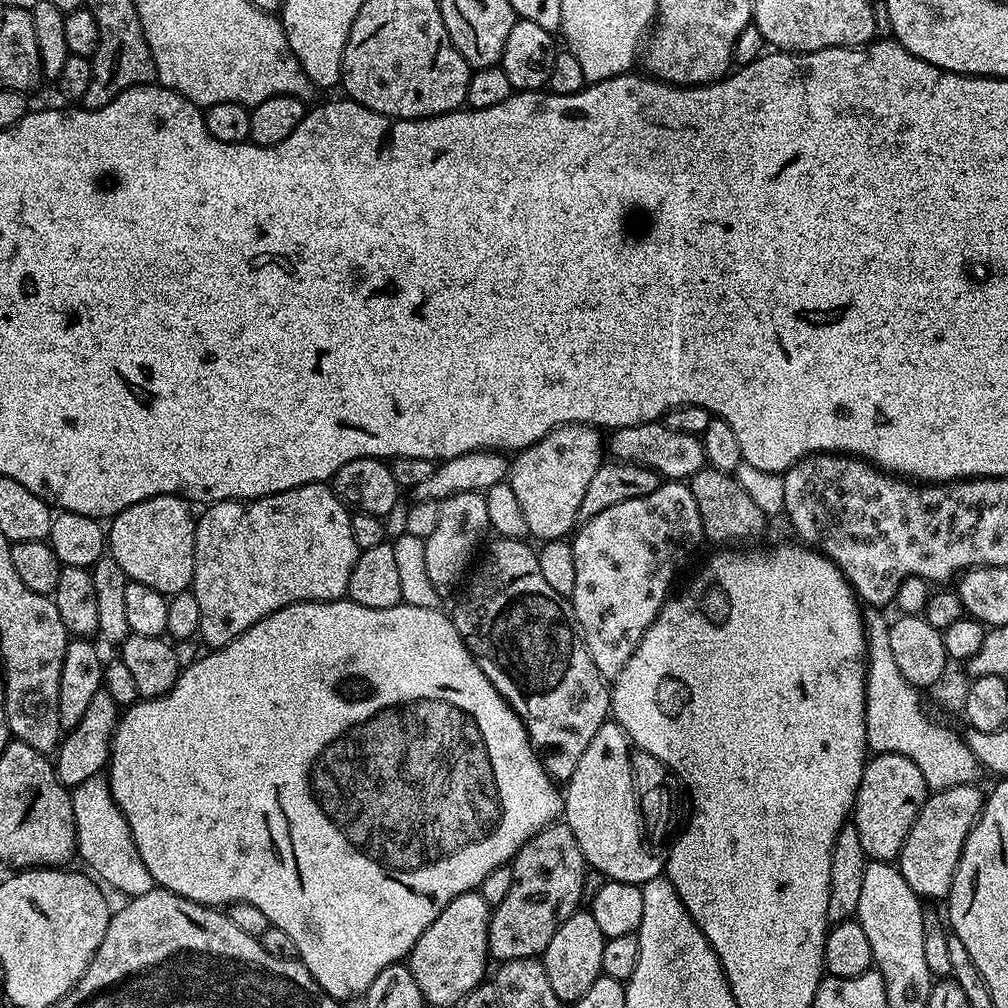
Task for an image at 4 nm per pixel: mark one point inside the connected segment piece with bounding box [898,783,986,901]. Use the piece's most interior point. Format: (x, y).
(931, 853)

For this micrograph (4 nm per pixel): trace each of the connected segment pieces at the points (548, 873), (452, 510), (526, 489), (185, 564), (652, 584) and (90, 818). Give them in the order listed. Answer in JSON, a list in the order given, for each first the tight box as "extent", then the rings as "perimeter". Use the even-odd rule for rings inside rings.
[{"extent":[488,822,586,961],"perimeter":[[[553,822],[534,833],[510,861],[510,894],[491,909],[488,917],[488,955],[493,961],[543,957],[550,938],[584,900],[586,861],[574,834],[563,822]]]},{"extent":[424,492,489,590],"perimeter":[[[483,492],[454,494],[450,498],[439,501],[439,505],[438,526],[434,526],[434,534],[430,534],[424,542],[426,574],[429,575],[430,582],[437,590],[445,590],[444,588],[452,588],[456,583],[458,583],[457,585],[461,583],[462,577],[469,571],[470,565],[481,547],[480,539],[483,538],[484,532],[489,531],[489,527],[486,498]]]},{"extent":[510,424,606,542],"perimeter":[[[562,424],[538,442],[515,453],[510,464],[510,483],[522,506],[529,537],[537,536],[537,541],[540,542],[562,540],[577,527],[576,515],[578,506],[582,506],[586,486],[590,486],[590,478],[594,478],[594,474],[605,463],[604,460],[606,460],[606,444],[602,439],[601,429],[594,428],[590,424]]]},{"extent":[106,496,196,597],"perimeter":[[[155,496],[111,517],[106,528],[106,548],[129,580],[142,582],[142,586],[150,586],[166,597],[191,589],[196,520],[188,508],[189,501],[179,496]]]},{"extent":[570,482,704,678],"perimeter":[[[684,482],[661,483],[650,494],[618,502],[618,506],[602,510],[575,529],[570,540],[574,550],[574,594],[570,599],[584,644],[601,676],[615,678],[624,669],[626,662],[630,662],[638,642],[642,642],[644,632],[662,610],[664,601],[669,599],[673,591],[672,579],[680,563],[690,559],[692,551],[704,539],[698,504],[689,485]]]},{"extent":[74,794,153,894],"perimeter":[[[111,794],[96,796],[92,802],[77,801],[75,805],[74,826],[79,859],[84,859],[109,889],[112,887],[127,894],[139,894],[153,887],[150,870],[146,870],[146,862],[142,862],[142,854],[138,854],[138,846],[134,846],[124,812],[115,804]]]}]

